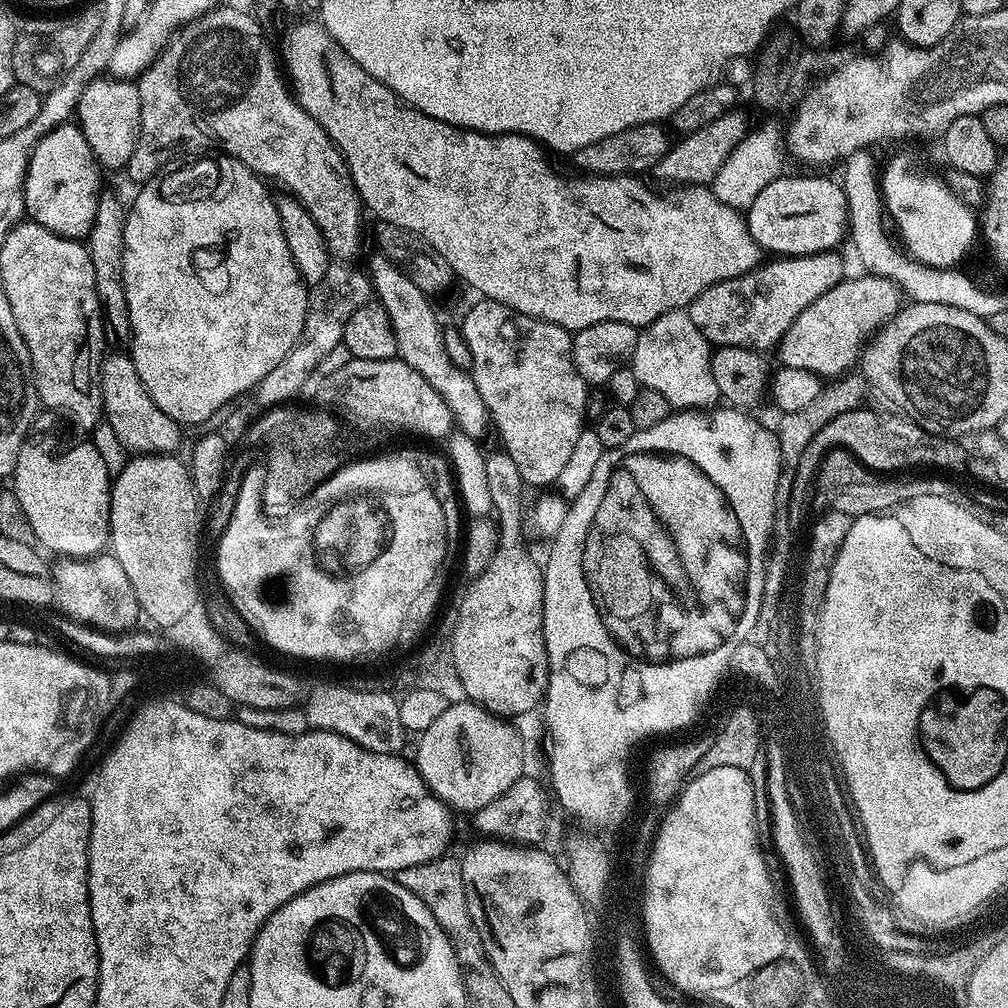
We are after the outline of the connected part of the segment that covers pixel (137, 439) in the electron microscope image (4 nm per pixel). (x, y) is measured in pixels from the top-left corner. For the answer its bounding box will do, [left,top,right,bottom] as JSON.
[100,350,181,454]

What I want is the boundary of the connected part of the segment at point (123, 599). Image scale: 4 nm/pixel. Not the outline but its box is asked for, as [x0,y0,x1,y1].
[53,554,142,633]

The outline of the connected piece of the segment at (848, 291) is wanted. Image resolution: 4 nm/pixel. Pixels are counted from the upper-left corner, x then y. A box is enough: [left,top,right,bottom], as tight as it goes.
[776,275,902,380]

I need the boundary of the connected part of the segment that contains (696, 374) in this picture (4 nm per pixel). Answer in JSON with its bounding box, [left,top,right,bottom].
[630,311,720,410]

